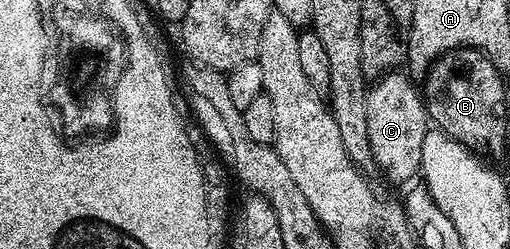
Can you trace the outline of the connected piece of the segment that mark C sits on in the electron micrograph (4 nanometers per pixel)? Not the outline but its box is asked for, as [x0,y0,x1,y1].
[367,69,429,184]

